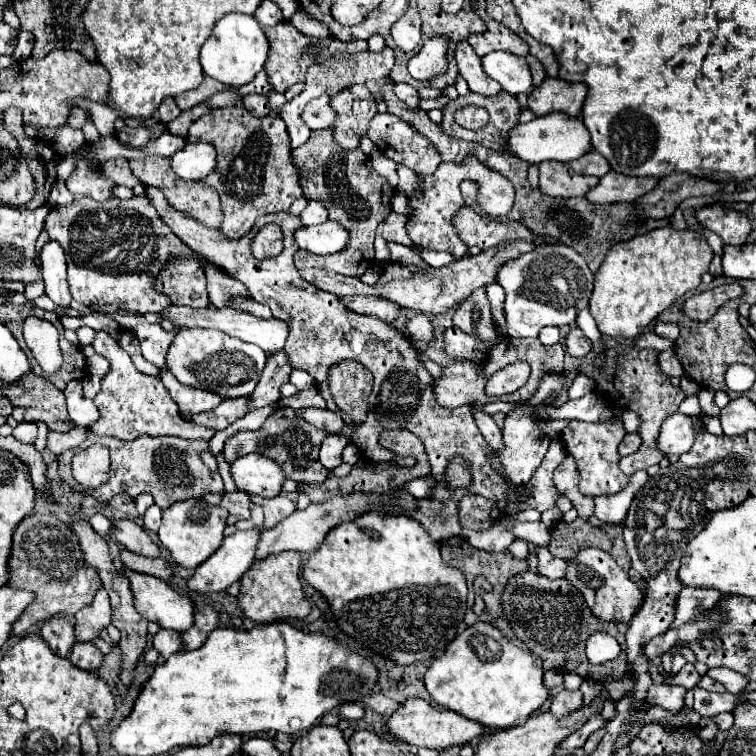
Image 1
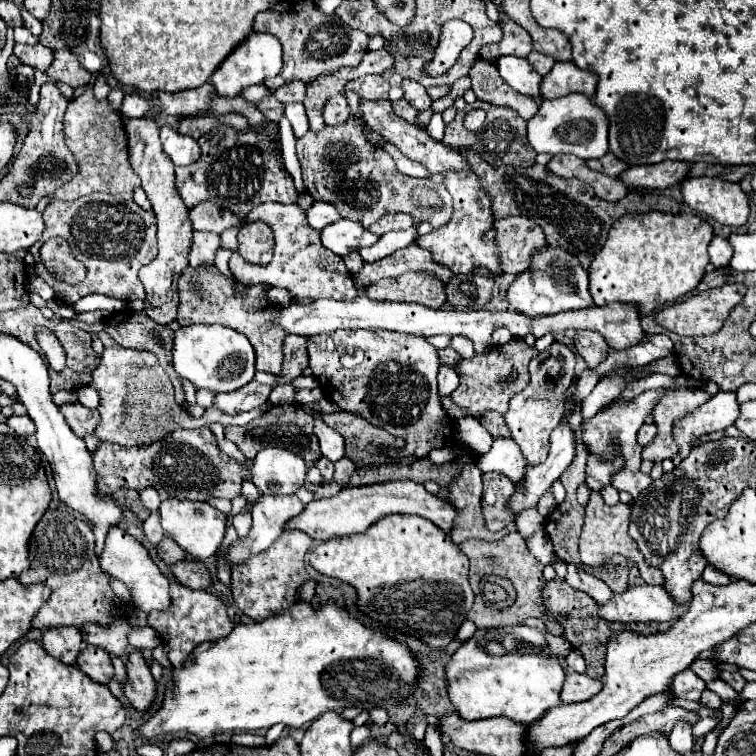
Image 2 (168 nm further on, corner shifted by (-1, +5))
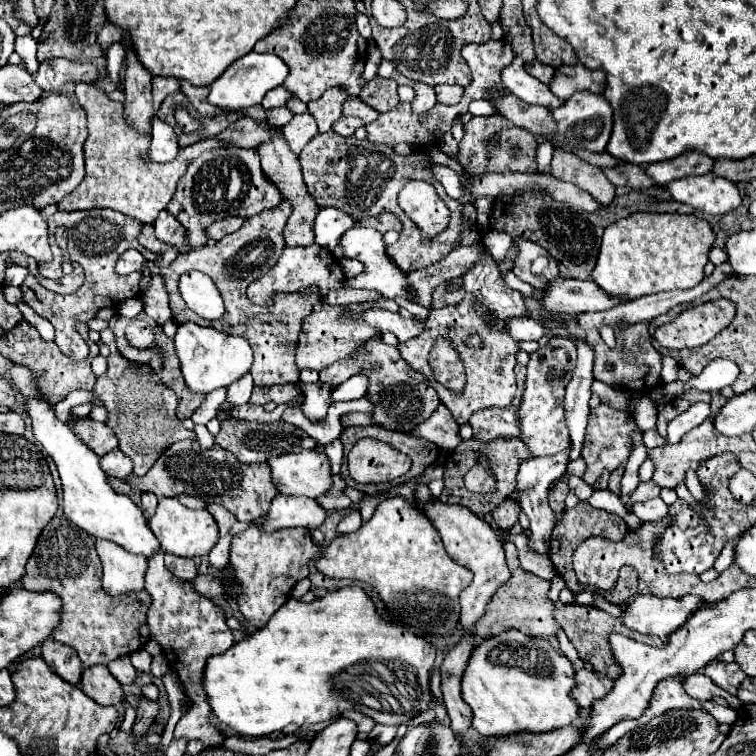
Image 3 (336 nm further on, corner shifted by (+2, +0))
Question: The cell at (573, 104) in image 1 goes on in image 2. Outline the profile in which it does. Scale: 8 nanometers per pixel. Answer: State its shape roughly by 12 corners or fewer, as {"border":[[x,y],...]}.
{"border":[[556,62],[542,78],[540,96],[578,92],[592,98],[596,74]]}

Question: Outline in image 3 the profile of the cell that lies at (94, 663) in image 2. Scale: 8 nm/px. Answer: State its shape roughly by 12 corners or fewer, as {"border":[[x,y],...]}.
{"border":[[105,665],[83,669],[81,691],[99,705],[123,701]]}

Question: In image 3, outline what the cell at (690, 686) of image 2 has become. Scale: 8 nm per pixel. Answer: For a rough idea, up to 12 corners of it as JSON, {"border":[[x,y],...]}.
{"border":[[693,673],[685,679],[685,691],[701,701],[715,695],[735,697],[717,687],[707,675]]}

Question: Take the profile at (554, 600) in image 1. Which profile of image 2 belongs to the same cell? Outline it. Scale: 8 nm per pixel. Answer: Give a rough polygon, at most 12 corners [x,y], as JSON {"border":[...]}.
{"border":[[566,582],[542,588],[544,608],[580,650],[588,674],[604,676],[612,632],[656,634],[656,622],[612,624],[598,602]]}

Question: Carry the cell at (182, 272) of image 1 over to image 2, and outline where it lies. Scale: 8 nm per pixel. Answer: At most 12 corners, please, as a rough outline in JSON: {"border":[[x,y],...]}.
{"border":[[158,122],[126,124],[130,160],[158,218],[158,256],[140,270],[146,314],[170,324],[192,222]]}

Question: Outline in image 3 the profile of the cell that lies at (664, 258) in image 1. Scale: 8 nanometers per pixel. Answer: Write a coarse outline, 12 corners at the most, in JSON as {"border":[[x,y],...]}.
{"border":[[633,213],[603,233],[593,281],[637,299],[691,289],[715,231]]}

